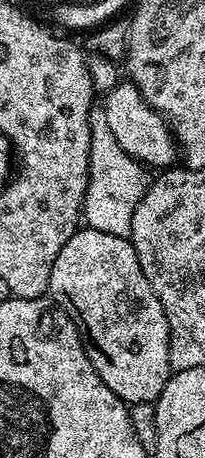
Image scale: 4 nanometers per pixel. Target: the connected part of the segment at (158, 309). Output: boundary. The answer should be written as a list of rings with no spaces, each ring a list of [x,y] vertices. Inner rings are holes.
[[[90,227],[80,228],[72,237],[64,240],[61,251],[57,255],[57,263],[53,263],[53,271],[49,275],[49,293],[55,296],[55,301],[68,313],[70,320],[77,326],[78,332],[85,338],[85,348],[87,357],[93,363],[93,367],[101,375],[105,387],[113,391],[124,403],[131,405],[146,405],[158,401],[161,391],[167,386],[167,381],[171,378],[173,372],[171,368],[171,332],[165,311],[149,283],[145,279],[145,271],[141,271],[141,263],[137,259],[137,251],[131,246],[130,240],[126,237],[117,235],[105,235],[105,231],[97,231]]]

